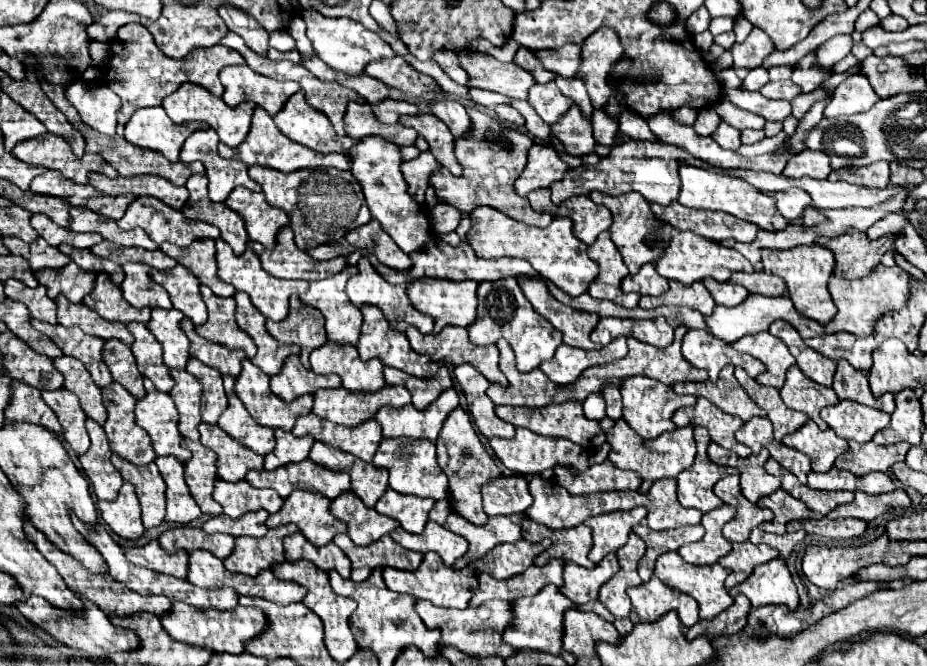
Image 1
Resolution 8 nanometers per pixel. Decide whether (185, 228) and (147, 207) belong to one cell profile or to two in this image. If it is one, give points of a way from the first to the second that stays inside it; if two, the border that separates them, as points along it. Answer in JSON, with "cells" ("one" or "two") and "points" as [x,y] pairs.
{"cells":"one","points":[[168,214]]}

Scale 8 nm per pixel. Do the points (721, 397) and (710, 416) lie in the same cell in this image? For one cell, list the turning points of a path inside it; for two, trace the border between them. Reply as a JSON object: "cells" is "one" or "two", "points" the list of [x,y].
{"cells":"two","points":[[697,398],[705,397],[708,401],[714,403],[717,408],[722,409],[724,413],[739,417],[745,422]]}

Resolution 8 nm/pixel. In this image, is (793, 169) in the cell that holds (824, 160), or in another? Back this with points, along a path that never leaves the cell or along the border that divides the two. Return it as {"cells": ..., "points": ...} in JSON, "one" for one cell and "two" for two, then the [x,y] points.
{"cells":"one","points":[[808,168]]}

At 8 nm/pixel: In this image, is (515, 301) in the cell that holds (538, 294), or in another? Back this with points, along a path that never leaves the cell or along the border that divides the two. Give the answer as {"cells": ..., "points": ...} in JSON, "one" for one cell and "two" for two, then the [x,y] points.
{"cells":"two","points":[[517,278],[524,295],[530,300],[532,307],[542,317],[550,321],[559,334],[563,335],[563,342]]}

